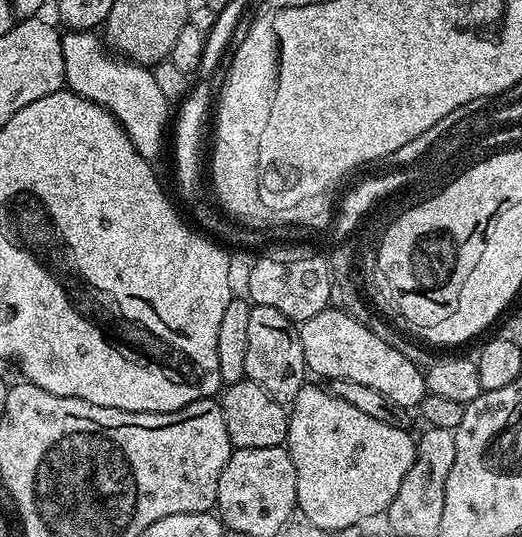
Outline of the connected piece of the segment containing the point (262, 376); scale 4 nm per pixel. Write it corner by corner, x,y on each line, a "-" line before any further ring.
270,305
250,306
244,378
254,381
258,389
270,393
274,401
291,405
298,397
298,393
306,386
304,375
306,376
306,368
297,324
288,319
286,313
278,313
278,309
270,309

